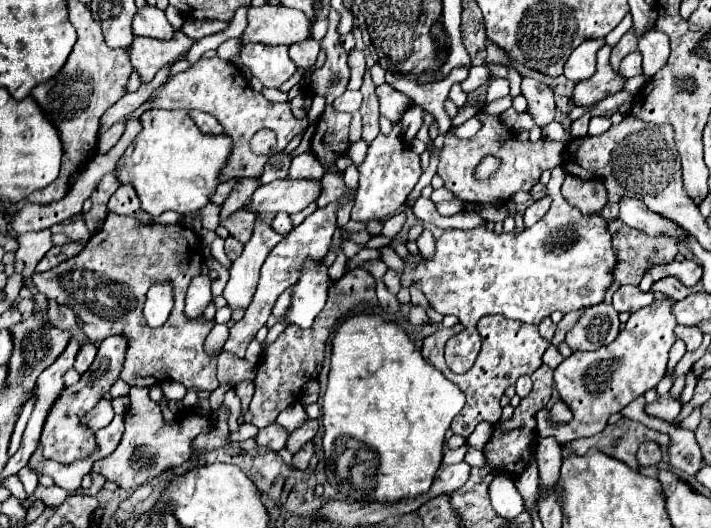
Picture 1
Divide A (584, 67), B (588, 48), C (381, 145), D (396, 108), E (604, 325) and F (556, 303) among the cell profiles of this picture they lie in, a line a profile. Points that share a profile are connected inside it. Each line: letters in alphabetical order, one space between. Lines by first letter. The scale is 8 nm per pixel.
A B
C
D
E
F

